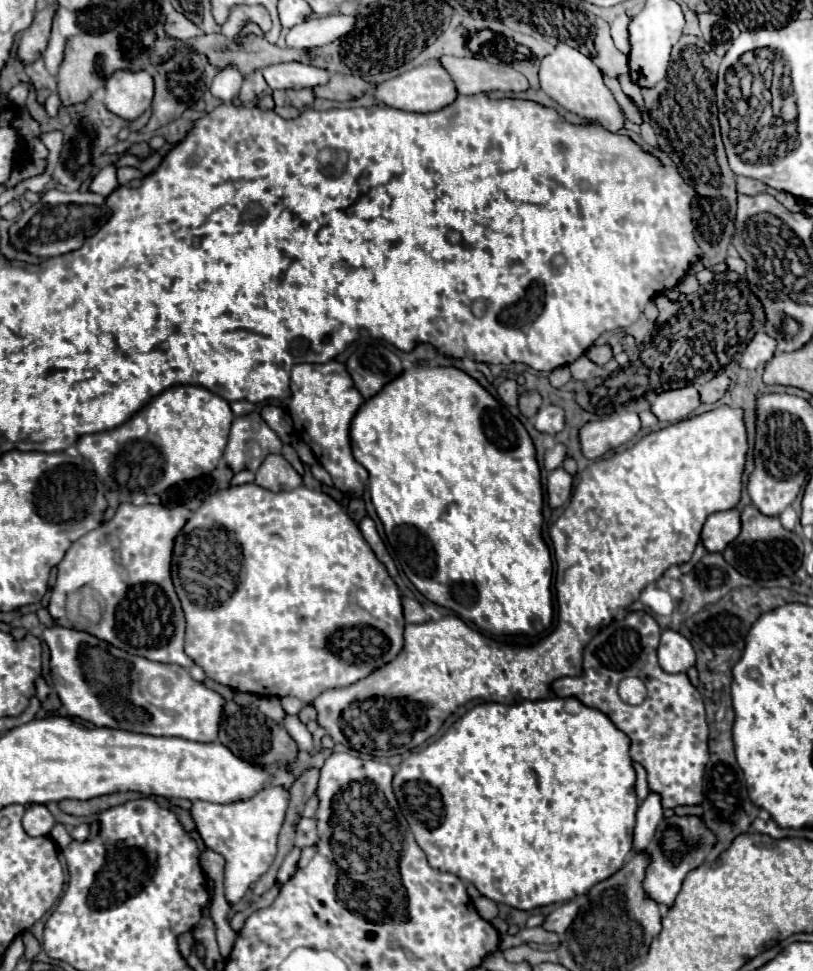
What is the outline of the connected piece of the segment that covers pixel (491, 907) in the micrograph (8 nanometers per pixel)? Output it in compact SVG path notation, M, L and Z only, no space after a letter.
M487 897L475 899L475 909L479 911L479 915L481 915L485 921L492 921L493 917L497 917L497 905L495 905L495 901L491 901L491 899L487 899Z

